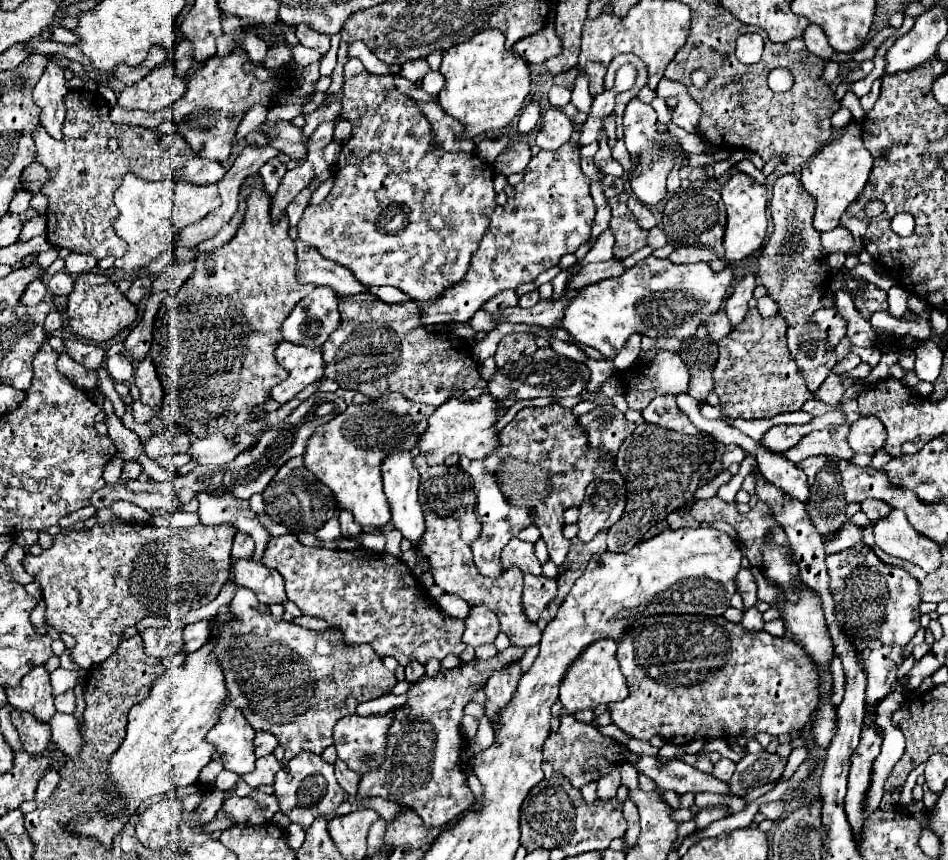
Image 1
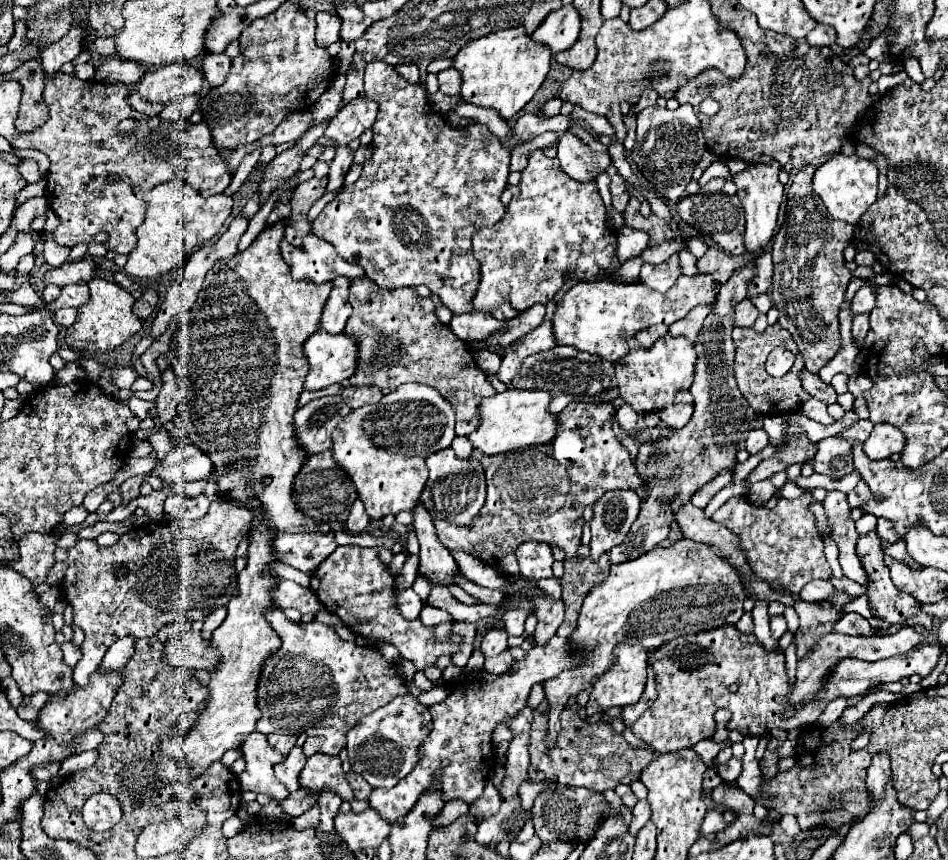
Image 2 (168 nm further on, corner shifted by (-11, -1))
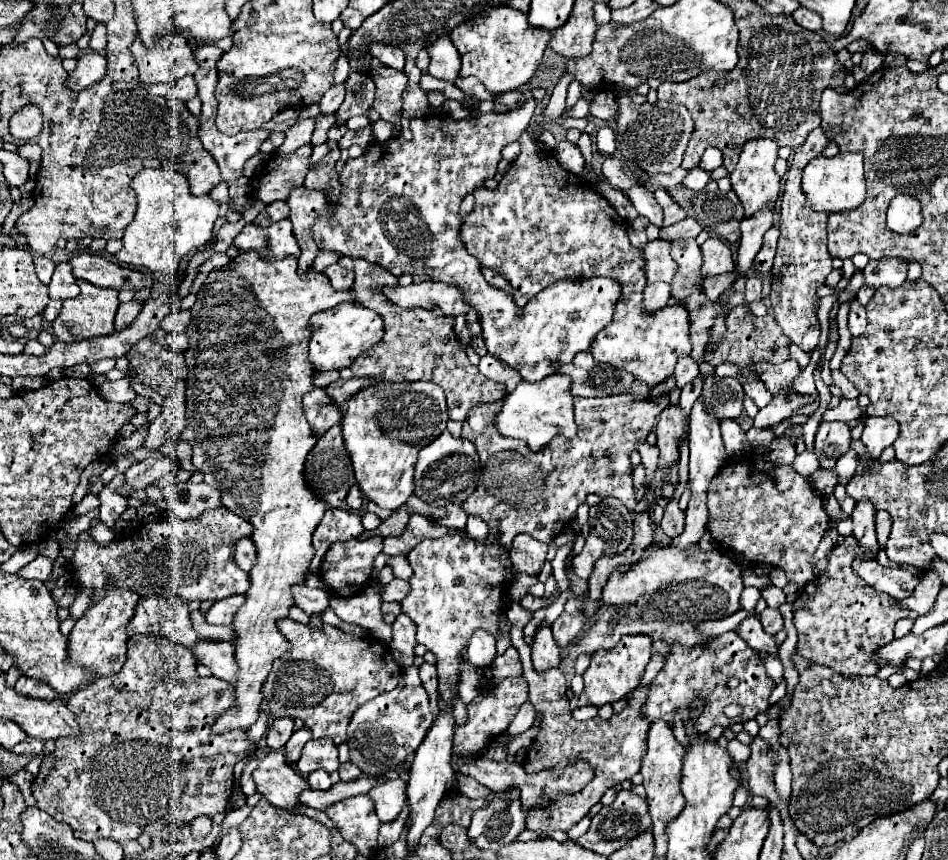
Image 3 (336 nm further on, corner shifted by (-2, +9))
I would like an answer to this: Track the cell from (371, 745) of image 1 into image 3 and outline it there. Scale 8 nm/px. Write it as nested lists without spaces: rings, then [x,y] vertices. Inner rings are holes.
[[[408,667],[406,673],[400,677],[396,689],[374,697],[366,705],[362,705],[350,719],[346,741],[350,747],[350,761],[370,777],[398,769],[406,755],[414,753],[424,741],[430,725],[432,713],[428,707],[428,693],[420,683],[418,669]]]

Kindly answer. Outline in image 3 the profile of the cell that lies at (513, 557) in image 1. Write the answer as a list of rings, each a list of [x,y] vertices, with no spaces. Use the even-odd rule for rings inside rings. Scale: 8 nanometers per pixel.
[[[522,533],[514,537],[514,545],[508,553],[512,567],[516,573],[528,573],[528,575],[538,575],[542,569],[542,563],[546,561],[548,545],[530,537],[528,533]]]

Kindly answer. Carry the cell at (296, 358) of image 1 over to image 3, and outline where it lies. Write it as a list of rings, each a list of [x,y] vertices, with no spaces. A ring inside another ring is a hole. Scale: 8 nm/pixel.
[[[344,301],[332,309],[316,313],[310,319],[310,363],[316,371],[332,371],[350,367],[362,353],[366,353],[382,337],[382,319],[352,301]]]

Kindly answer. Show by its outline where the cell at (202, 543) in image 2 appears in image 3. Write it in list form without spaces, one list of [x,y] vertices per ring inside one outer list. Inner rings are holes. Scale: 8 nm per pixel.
[[[220,505],[218,509],[208,509],[198,519],[186,519],[186,521],[178,519],[174,513],[168,513],[166,517],[134,527],[132,531],[120,535],[118,539],[110,541],[110,545],[104,545],[104,547],[98,545],[88,531],[84,531],[76,539],[76,549],[72,557],[72,579],[78,589],[92,589],[92,597],[90,597],[92,603],[100,601],[106,595],[108,585],[112,583],[114,587],[130,589],[140,597],[148,597],[148,595],[168,597],[176,593],[184,603],[204,601],[204,599],[216,601],[230,595],[240,595],[240,593],[246,593],[246,589],[250,587],[250,581],[248,581],[248,573],[234,563],[232,547],[238,539],[250,537],[250,533],[252,533],[252,525],[246,519],[234,515],[224,505]]]

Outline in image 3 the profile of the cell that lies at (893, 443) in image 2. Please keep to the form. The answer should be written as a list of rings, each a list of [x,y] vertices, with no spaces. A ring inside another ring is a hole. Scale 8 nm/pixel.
[[[868,417],[862,433],[862,443],[866,445],[870,457],[878,459],[884,447],[896,441],[898,431],[898,423],[892,417]]]

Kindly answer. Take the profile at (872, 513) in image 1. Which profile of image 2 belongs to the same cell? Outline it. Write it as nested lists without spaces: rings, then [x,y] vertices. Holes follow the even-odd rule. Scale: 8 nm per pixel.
[[[879,519],[877,521],[877,535],[881,539],[885,539],[887,543],[895,543],[897,541],[897,535],[895,535],[895,527],[889,519]]]

